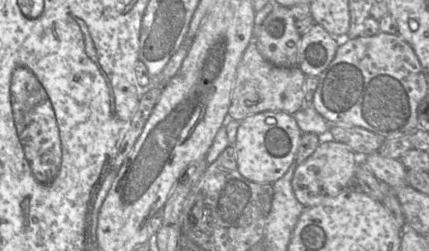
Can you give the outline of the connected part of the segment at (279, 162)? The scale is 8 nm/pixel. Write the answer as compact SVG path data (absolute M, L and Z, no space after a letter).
M264 111L240 122L234 150L240 174L255 183L273 184L285 175L298 150L302 136L293 115L281 111Z

